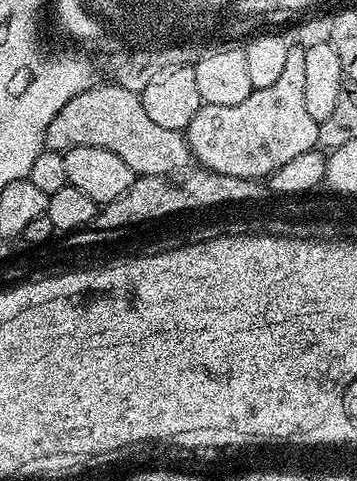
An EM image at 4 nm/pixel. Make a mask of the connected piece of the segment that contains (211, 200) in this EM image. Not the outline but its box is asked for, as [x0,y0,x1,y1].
[96,167,260,226]

